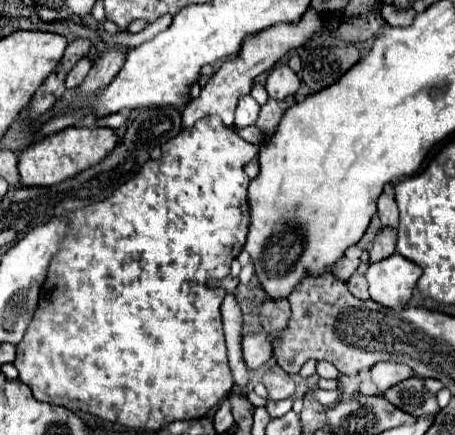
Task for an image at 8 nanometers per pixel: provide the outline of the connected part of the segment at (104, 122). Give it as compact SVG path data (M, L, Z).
M117 112L117 114L109 114L109 116L103 116L103 118L99 118L97 120L97 126L107 126L107 128L119 128L119 126L123 126L123 122L125 122L125 116L121 114L121 112Z

